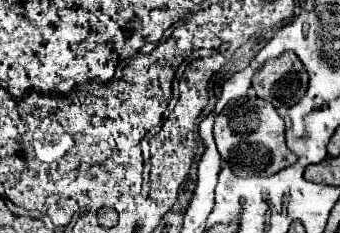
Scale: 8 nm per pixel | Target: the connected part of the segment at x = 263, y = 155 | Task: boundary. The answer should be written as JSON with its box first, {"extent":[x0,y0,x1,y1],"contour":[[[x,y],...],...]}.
{"extent":[213,98,297,176],"contour":[[[239,98],[229,102],[221,114],[215,116],[215,126],[213,126],[217,150],[221,158],[231,166],[233,174],[237,176],[273,176],[279,170],[291,166],[297,156],[289,152],[285,146],[285,124],[283,118],[275,112],[275,108],[257,98]]]}

